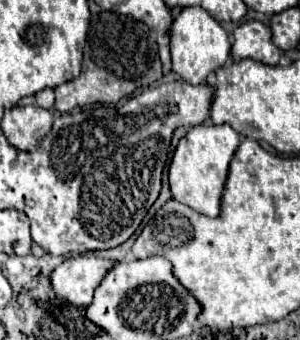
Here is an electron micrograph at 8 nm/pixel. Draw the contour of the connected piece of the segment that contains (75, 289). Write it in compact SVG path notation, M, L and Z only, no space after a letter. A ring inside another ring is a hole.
M81 254L67 258L51 274L53 294L73 306L89 306L93 292L101 284L101 278L117 264L117 260L99 258L95 254Z

